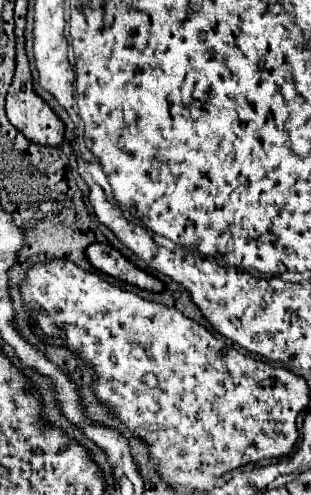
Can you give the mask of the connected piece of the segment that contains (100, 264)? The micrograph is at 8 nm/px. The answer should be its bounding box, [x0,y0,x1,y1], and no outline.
[88,243,162,293]

